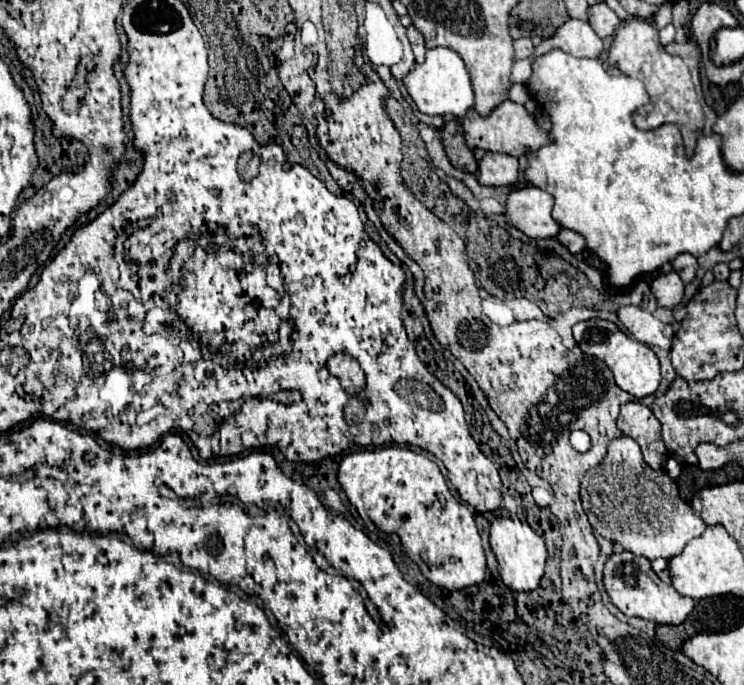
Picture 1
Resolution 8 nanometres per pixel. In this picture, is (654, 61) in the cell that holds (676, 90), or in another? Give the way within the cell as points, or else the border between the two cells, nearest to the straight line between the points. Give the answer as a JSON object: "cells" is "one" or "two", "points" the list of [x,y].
{"cells":"one","points":[[666,77]]}

